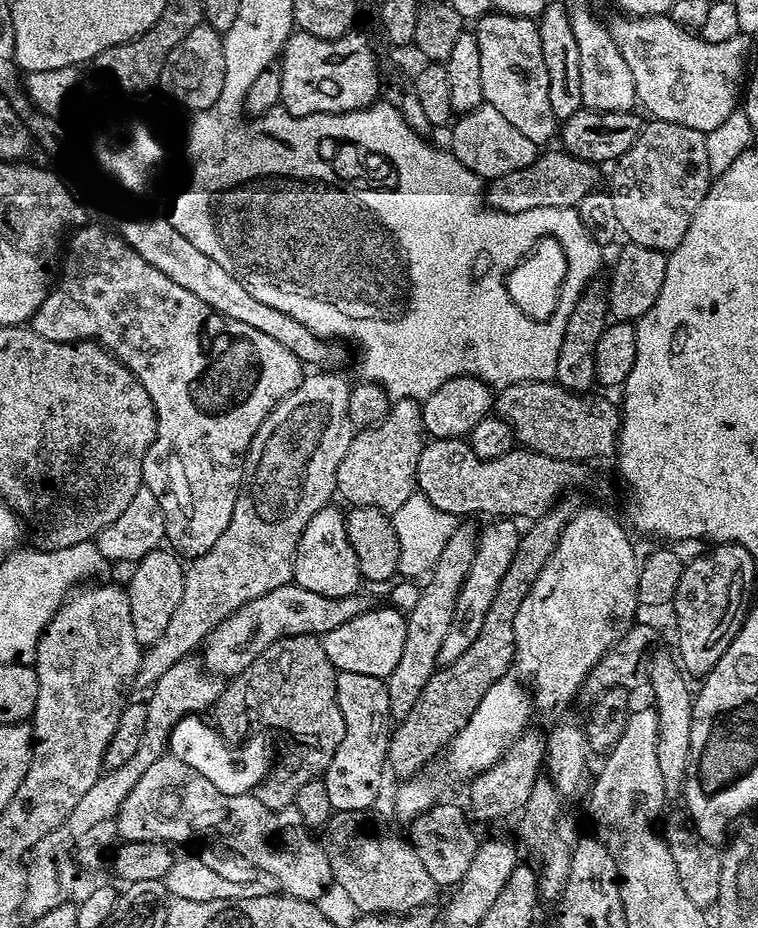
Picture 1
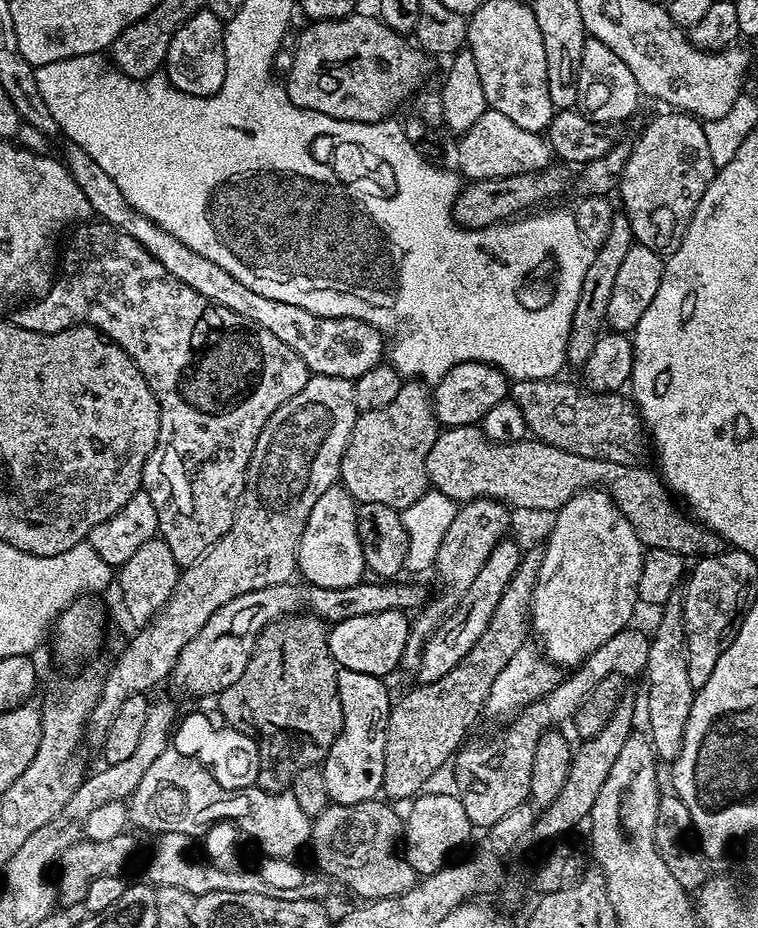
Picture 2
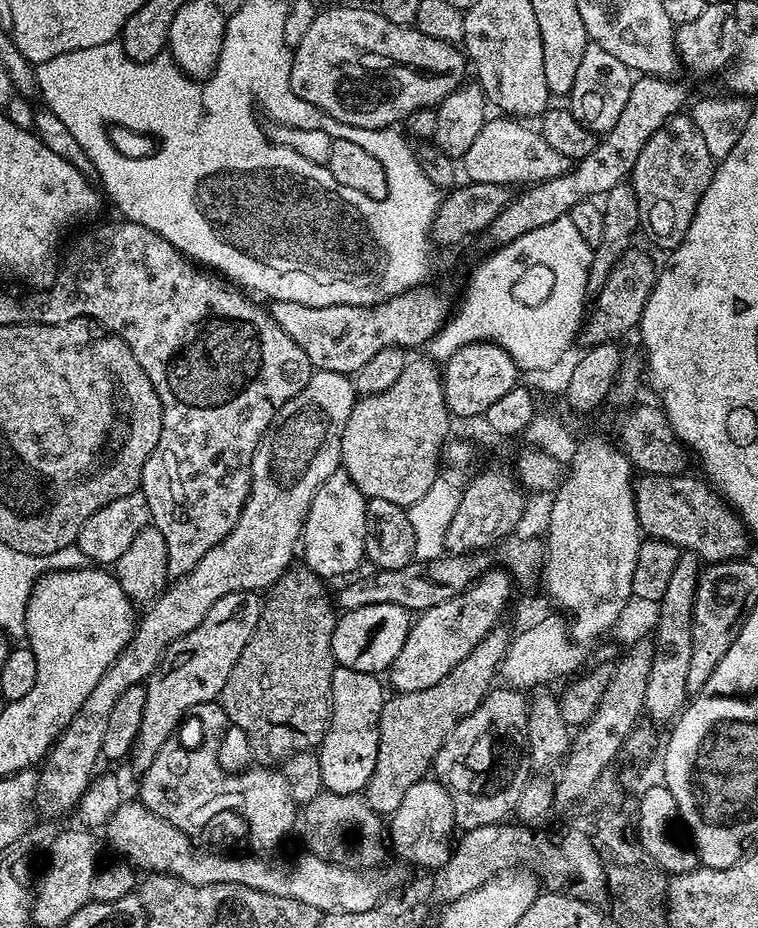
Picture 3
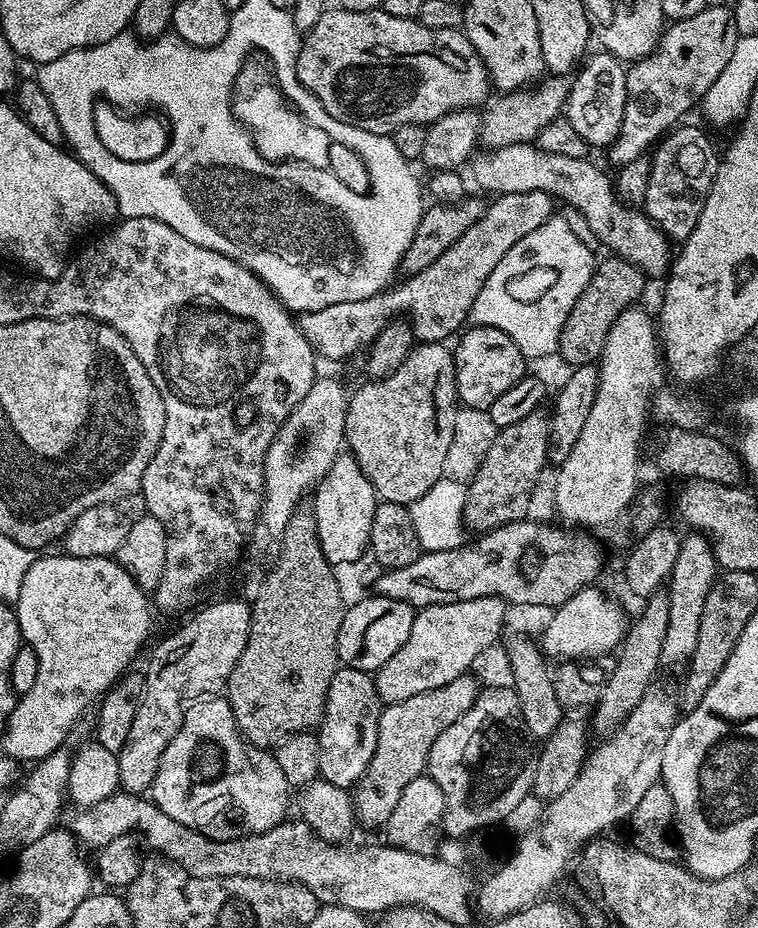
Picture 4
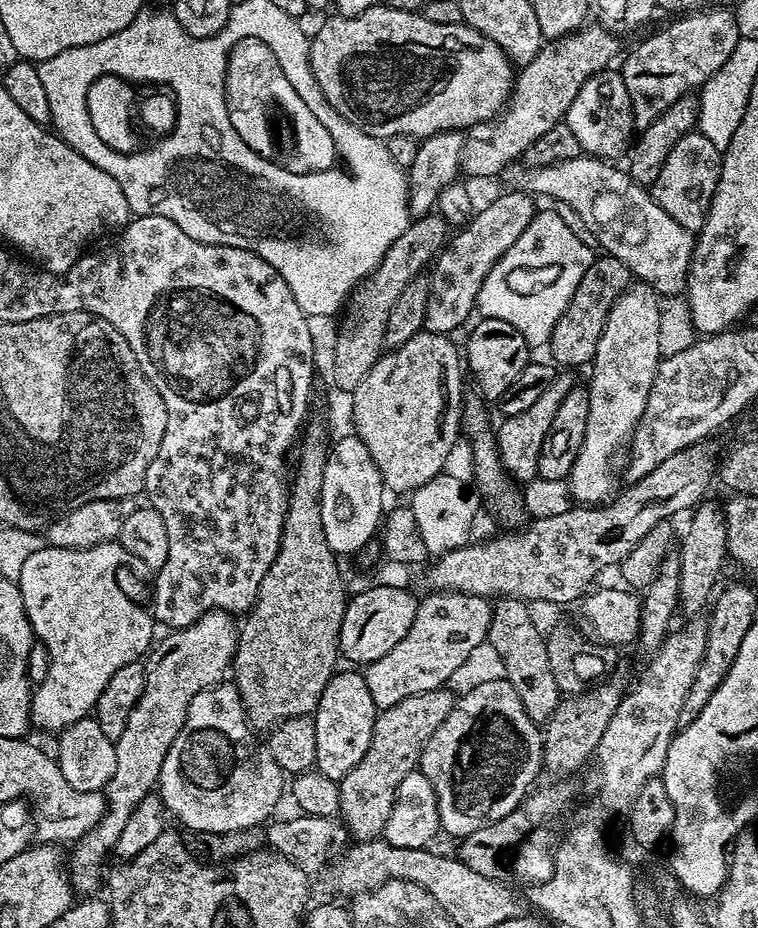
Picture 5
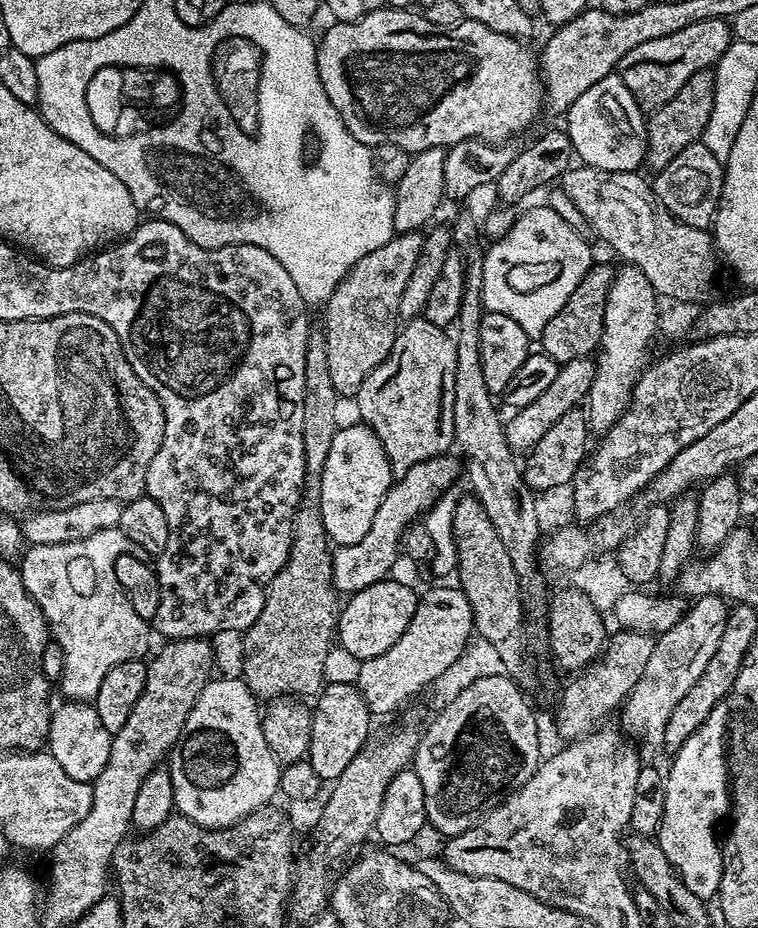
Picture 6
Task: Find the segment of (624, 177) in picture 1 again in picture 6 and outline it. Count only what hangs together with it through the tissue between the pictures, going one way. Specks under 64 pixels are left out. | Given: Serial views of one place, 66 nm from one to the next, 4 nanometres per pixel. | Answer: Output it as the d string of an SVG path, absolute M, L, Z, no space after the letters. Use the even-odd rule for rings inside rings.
M703 142L686 146L678 158L674 158L661 172L655 173L651 181L656 197L677 216L695 228L711 229L712 221L716 219L716 211L720 205L720 195L724 185L724 166L722 161L714 158L710 150L706 150ZM656 179L656 180L655 180Z

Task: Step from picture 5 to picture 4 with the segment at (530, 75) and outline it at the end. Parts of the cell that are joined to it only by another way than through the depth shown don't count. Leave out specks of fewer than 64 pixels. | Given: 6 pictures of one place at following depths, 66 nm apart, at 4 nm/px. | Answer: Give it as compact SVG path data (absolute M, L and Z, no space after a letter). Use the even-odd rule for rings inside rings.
M548 74L539 82L521 88L519 92L497 95L495 97L497 100L493 99L483 109L480 118L479 143L485 149L491 150L511 144L526 144L535 141L536 135L546 130L546 126L550 126L550 122L554 122L565 111L569 87L570 80L567 75Z

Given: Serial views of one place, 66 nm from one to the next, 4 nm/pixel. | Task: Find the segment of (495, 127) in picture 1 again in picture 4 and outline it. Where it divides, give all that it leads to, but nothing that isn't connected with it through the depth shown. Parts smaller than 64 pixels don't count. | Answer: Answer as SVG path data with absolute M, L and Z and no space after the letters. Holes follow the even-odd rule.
M529 142L481 151L471 161L470 167L472 167L472 180L481 188L481 190L479 189L481 193L492 192L491 194L501 196L502 194L522 194L522 190L542 190L557 201L562 200L561 202L565 205L577 208L581 212L582 217L586 218L589 223L590 230L599 238L601 245L605 249L609 248L607 250L609 253L621 256L621 258L628 260L634 266L638 266L644 271L645 277L663 277L674 259L674 248L668 237L664 235L664 231L643 210L639 207L625 204L616 195L613 177L611 175L607 176L598 165L591 164L590 161L591 159L588 158L583 160L566 158L566 154L550 154L542 151L535 143Z

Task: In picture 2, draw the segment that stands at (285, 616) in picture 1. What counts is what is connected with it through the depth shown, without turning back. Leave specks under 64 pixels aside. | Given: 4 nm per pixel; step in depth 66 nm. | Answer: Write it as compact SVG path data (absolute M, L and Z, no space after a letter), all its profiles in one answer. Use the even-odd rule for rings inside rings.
M365 578L354 586L338 586L337 588L323 588L307 582L296 583L289 582L254 590L250 594L238 594L238 598L226 602L226 606L214 610L214 614L210 614L210 622L206 622L206 626L202 626L202 630L198 630L198 634L194 634L194 638L190 638L186 646L182 646L182 654L178 654L176 665L172 668L171 683L176 683L182 691L189 692L192 696L211 696L211 698L226 690L228 686L234 686L234 682L238 682L238 677L242 675L242 670L246 670L246 662L250 662L256 645L256 637L260 635L260 631L267 624L280 619L281 616L290 616L303 610L333 625L346 622L346 618L362 618L362 614L382 614L393 610L409 610L408 608L419 610L424 607L430 596L430 592L427 592L420 584L381 582L376 578Z

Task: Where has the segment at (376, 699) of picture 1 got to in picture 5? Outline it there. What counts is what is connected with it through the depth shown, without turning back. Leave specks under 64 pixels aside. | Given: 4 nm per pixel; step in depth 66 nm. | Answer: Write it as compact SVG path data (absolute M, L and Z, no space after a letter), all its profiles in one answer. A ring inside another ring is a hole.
M337 671L330 682L326 682L326 690L322 690L322 698L318 698L318 706L312 716L314 738L318 745L315 771L337 782L346 778L346 774L362 762L362 754L370 750L370 738L374 734L374 722L378 715L363 671L348 671L352 672Z

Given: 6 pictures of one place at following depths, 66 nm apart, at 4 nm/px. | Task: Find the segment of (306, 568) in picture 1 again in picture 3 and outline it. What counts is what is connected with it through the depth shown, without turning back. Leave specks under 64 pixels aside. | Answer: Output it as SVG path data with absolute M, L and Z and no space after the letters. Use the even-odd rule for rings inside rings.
M338 470L318 486L304 519L302 533L303 563L321 578L351 577L356 567L365 563L366 506L368 500L344 471Z

